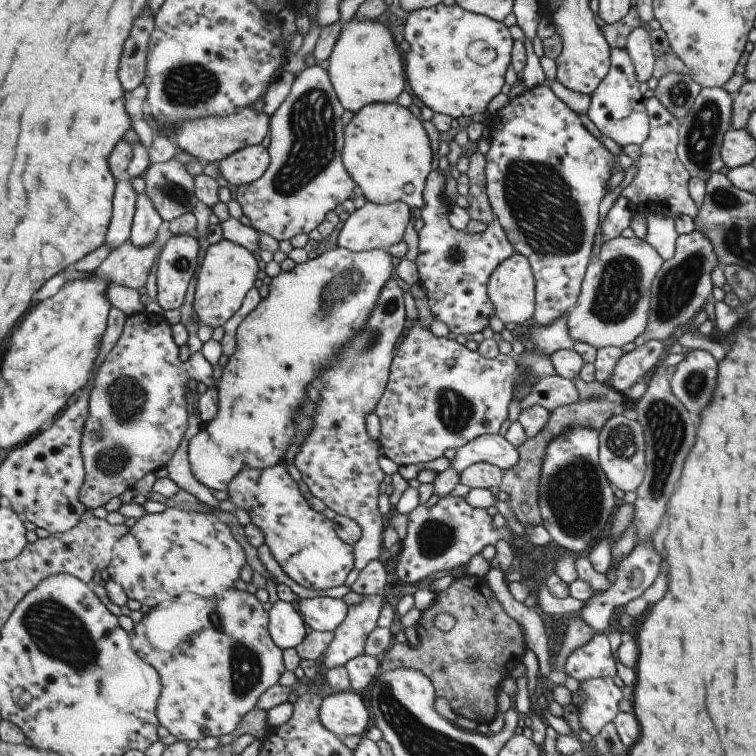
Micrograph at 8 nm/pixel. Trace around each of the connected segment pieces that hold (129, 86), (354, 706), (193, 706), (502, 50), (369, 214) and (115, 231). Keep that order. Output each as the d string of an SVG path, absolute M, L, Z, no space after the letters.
M148 10L148 14L142 14L134 22L130 38L126 40L126 46L124 46L118 76L120 76L120 82L126 92L132 92L137 86L140 86L146 76L147 50L155 25L151 15Z
M353 690L336 691L323 698L319 719L324 728L341 739L348 735L364 735L369 728L370 712Z
M234 586L216 599L188 592L179 594L152 607L127 633L132 650L159 674L161 693L156 714L160 724L176 740L198 742L206 736L232 734L244 715L257 706L262 693L278 683L285 671L283 650L274 644L269 633L269 614L255 594Z
M454 3L411 12L404 27L404 39L410 44L406 55L405 74L412 92L433 112L441 112L452 118L486 113L488 104L505 84L505 72L511 66L513 38L503 22L480 13L464 10Z
M367 200L364 206L349 214L349 218L340 230L337 246L354 252L369 251L370 249L386 250L389 246L395 245L403 239L410 220L410 209L402 201L378 204Z
M129 177L115 181L113 213L105 238L105 243L110 246L111 250L117 249L123 245L123 242L129 240L136 199L137 194Z

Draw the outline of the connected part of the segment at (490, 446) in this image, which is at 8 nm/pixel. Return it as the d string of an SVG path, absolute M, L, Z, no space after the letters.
M480 435L461 446L451 460L451 466L459 475L474 463L490 463L503 471L514 468L519 461L519 452L506 437Z

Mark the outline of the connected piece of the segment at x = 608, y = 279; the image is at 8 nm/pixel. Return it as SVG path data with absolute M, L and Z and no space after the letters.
M620 235L606 241L585 270L577 303L565 314L569 335L574 341L587 342L594 348L620 347L635 342L646 330L651 286L663 263L660 253L645 240Z

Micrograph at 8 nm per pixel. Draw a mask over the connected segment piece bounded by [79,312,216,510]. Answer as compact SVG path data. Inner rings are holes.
M144 312L128 317L121 337L104 357L92 378L89 390L89 415L83 426L81 455L85 468L84 484L79 492L80 502L91 510L105 506L110 498L120 496L148 472L165 468L188 430L186 385L199 389L214 385L211 364L201 351L191 354L186 362L178 357L179 346L172 339L172 327L162 316Z

